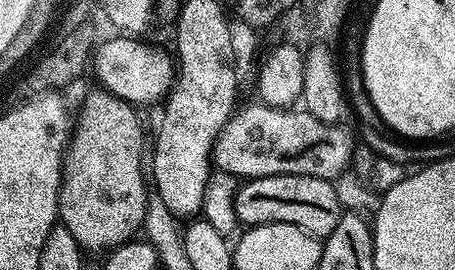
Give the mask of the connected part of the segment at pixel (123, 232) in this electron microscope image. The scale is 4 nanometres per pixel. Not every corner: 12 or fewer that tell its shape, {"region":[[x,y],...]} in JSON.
{"region":[[104,89],[83,99],[61,226],[110,253],[146,219],[143,127]]}

